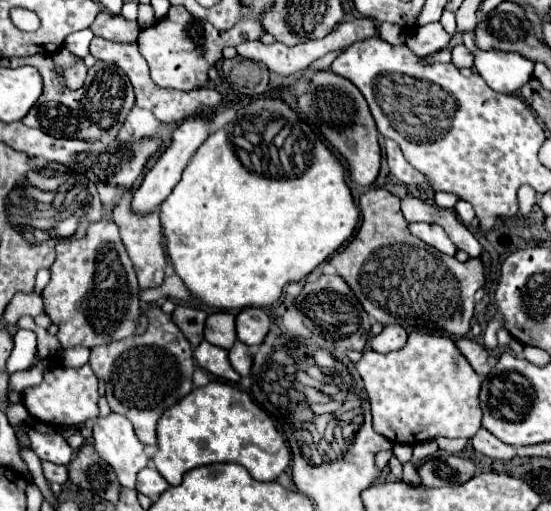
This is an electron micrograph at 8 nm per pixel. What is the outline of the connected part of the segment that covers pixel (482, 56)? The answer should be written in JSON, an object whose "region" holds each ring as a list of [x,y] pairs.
{"region":[[[464,31],[464,45],[474,55],[474,67],[478,75],[498,93],[516,93],[530,77],[534,63],[520,53],[482,51],[474,43],[474,31]]]}

